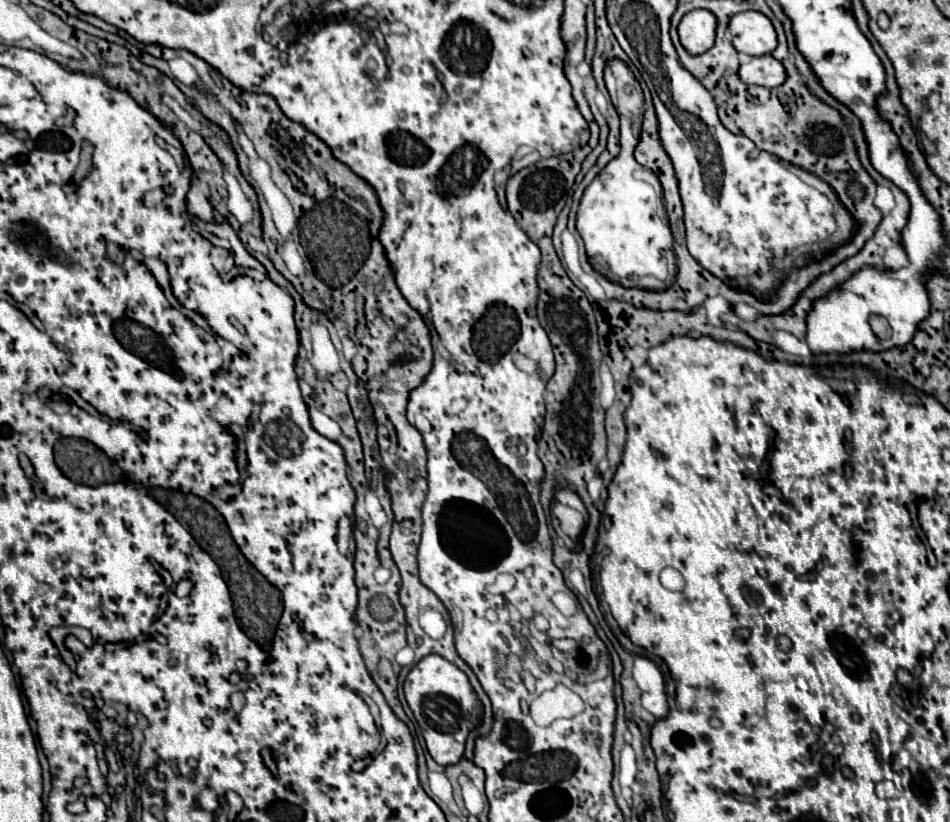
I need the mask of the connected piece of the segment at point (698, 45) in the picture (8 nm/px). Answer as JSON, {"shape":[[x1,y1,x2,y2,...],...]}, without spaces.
{"shape":[[691,10,683,16,679,24,679,38,681,44,691,54,703,54,715,44,715,32,717,32,717,16,709,10]]}

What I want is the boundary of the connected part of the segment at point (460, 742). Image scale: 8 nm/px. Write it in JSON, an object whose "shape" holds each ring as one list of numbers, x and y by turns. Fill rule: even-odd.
{"shape":[[425,656,407,676,405,680,405,698,411,706,419,728,423,732,425,744,433,760,441,766,457,764,465,752,465,740,469,732,481,724,483,718,483,704,477,698,469,678,463,670,459,670,443,656]]}

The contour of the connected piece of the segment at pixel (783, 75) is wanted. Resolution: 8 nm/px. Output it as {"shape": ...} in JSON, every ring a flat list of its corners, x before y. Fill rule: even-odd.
{"shape":[[771,54,753,58,747,64,741,64,739,76,747,84,757,84,757,86,767,86,767,88,777,88,787,80,787,70,785,66,775,60]]}

